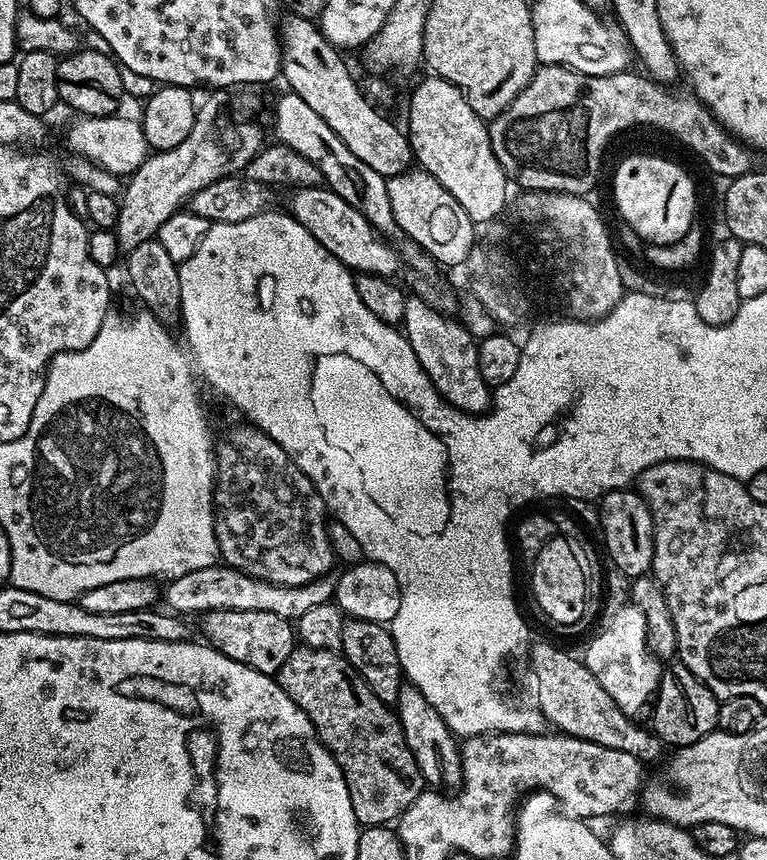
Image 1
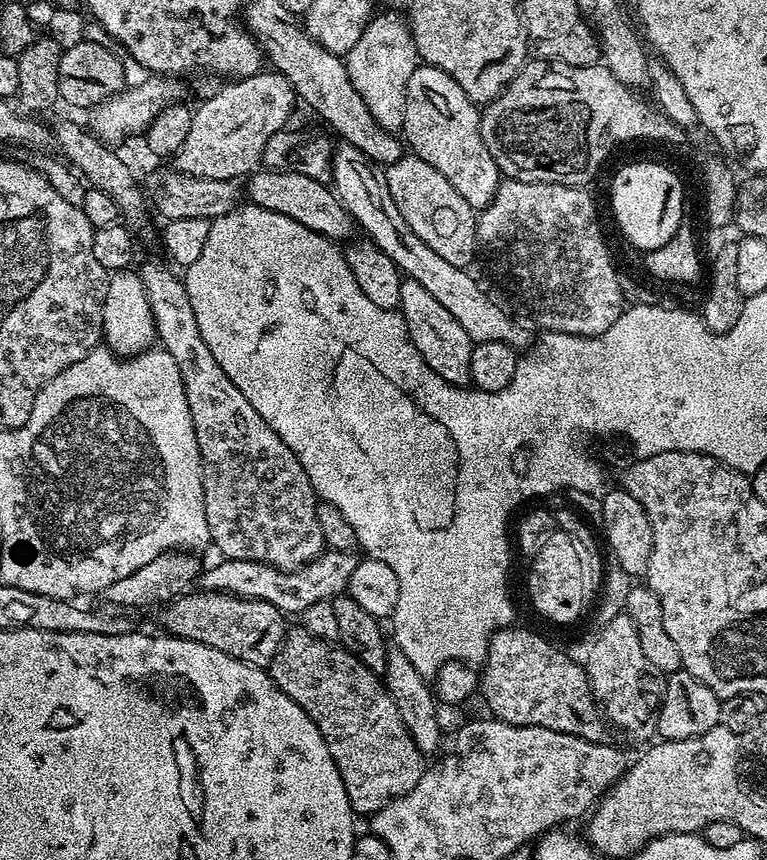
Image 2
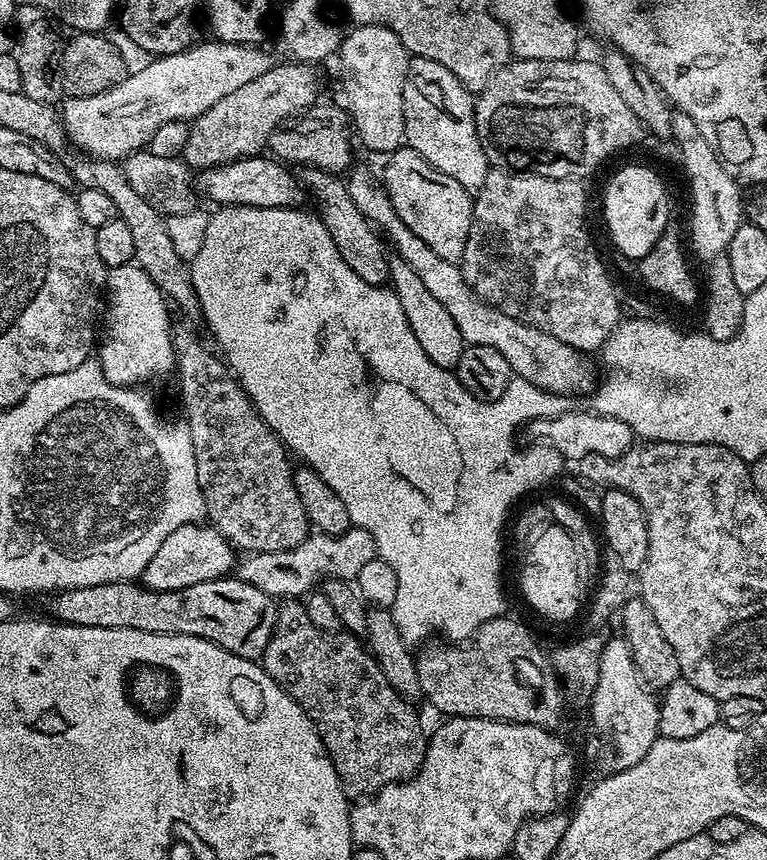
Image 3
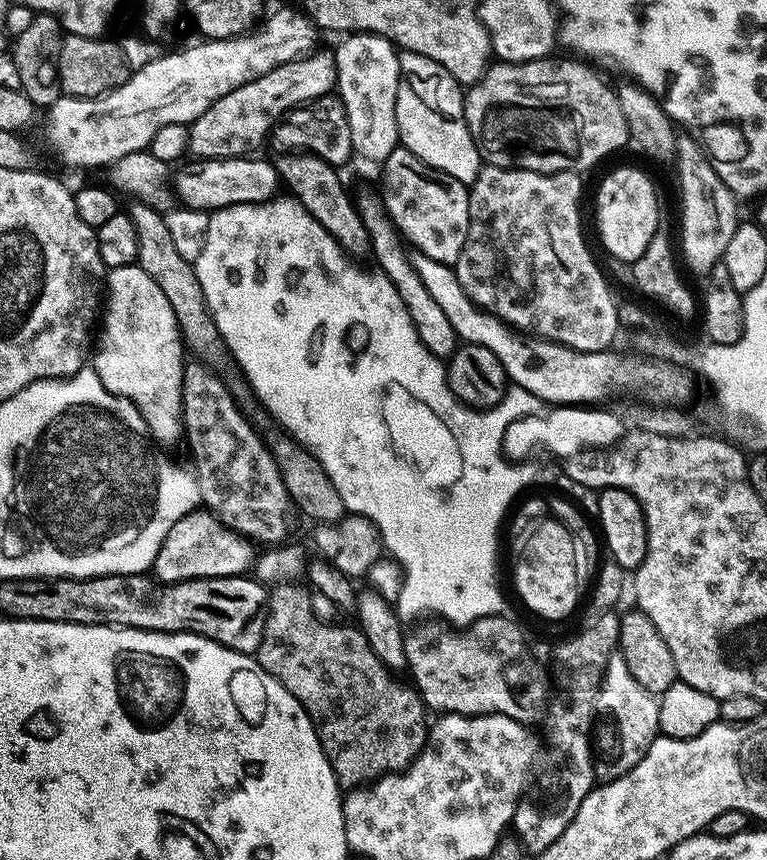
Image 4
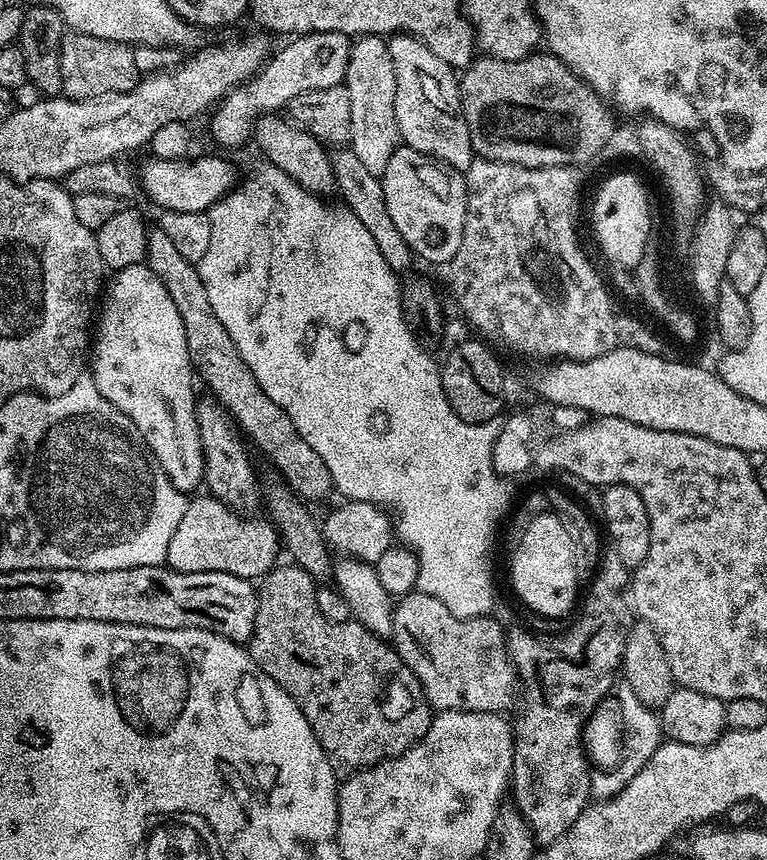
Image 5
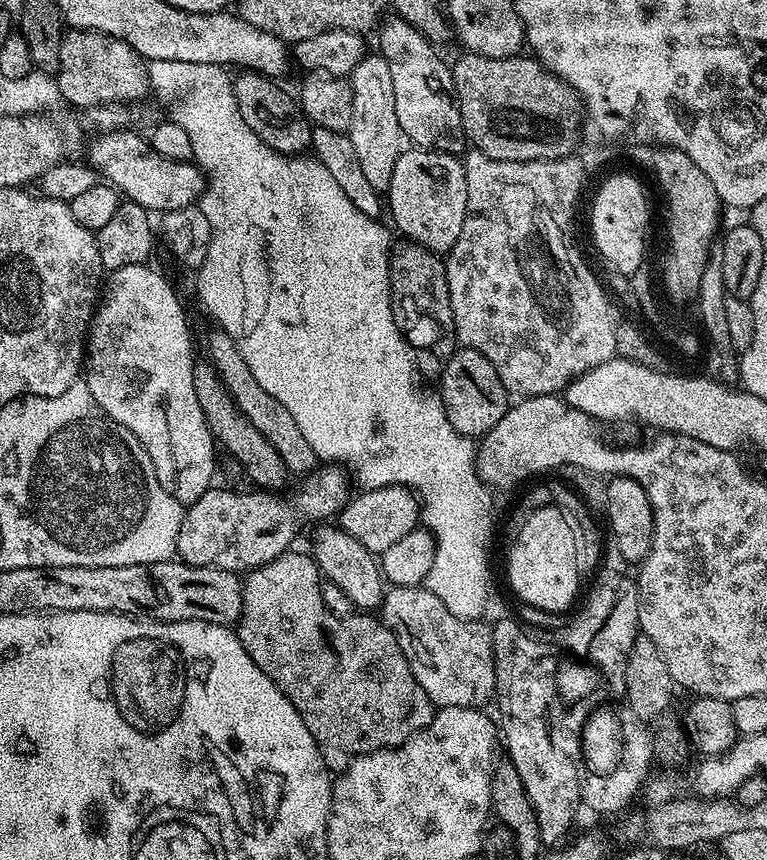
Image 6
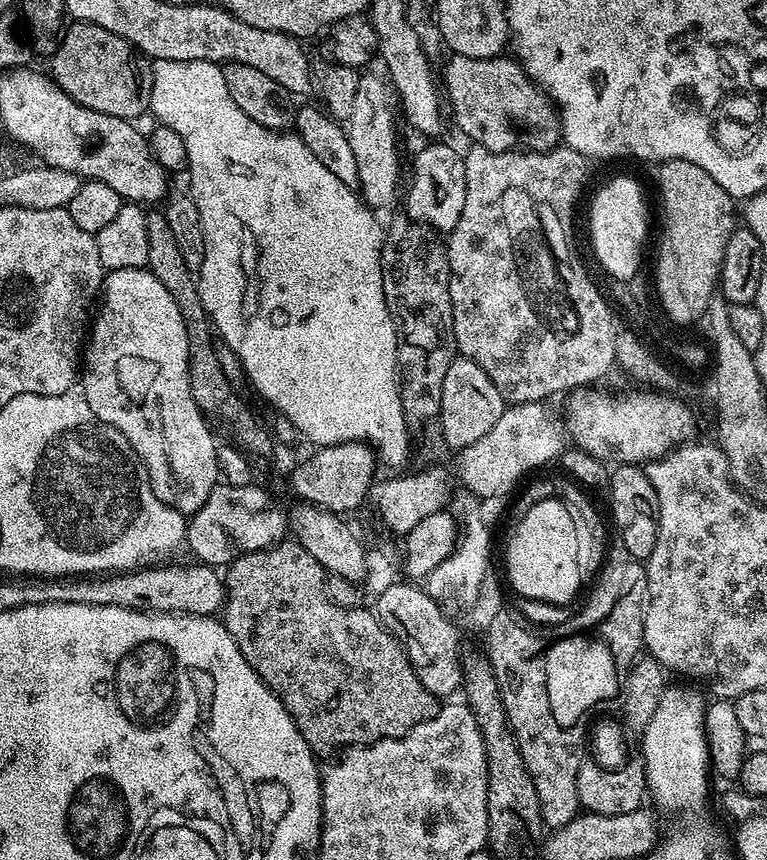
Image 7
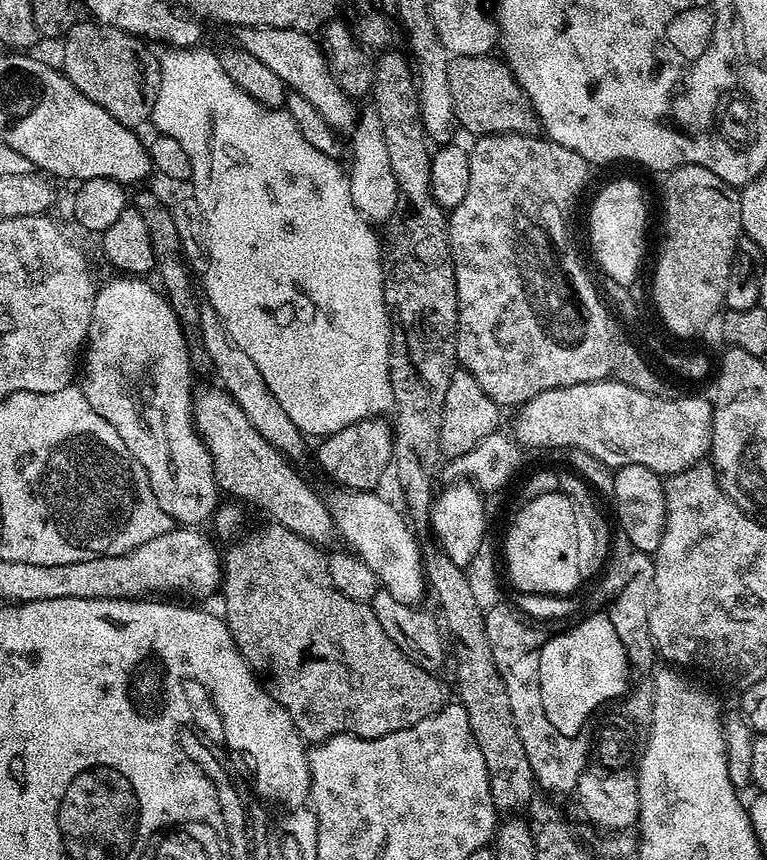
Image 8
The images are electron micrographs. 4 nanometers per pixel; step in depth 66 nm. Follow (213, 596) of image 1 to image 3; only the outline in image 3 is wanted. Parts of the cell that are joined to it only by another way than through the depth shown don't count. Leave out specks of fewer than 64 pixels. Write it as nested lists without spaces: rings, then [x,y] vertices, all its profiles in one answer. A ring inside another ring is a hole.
[[[350,526],[341,536],[316,532],[296,548],[285,552],[254,552],[245,555],[243,559],[244,561],[241,559],[238,564],[239,579],[273,598],[300,598],[311,593],[321,583],[322,578],[355,581],[362,566],[377,559],[377,555],[372,535],[365,528]]]

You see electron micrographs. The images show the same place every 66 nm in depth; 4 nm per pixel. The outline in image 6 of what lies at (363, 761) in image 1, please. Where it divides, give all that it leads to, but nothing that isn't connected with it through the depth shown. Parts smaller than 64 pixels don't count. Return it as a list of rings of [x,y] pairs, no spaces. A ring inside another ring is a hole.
[[[296,550],[286,551],[281,556],[274,558],[273,561],[266,562],[260,568],[249,571],[242,580],[244,601],[234,631],[242,642],[246,654],[250,654],[250,658],[254,658],[258,670],[262,670],[262,674],[266,674],[266,678],[270,678],[274,682],[274,686],[278,686],[278,690],[282,690],[282,694],[286,694],[286,698],[290,698],[294,710],[298,710],[302,722],[306,722],[306,730],[310,730],[314,742],[320,748],[320,754],[324,758],[324,765],[328,767],[328,771],[339,774],[349,768],[357,756],[368,756],[371,752],[377,752],[383,748],[399,748],[414,733],[427,728],[432,722],[434,705],[432,699],[426,694],[426,690],[422,690],[422,686],[418,686],[412,668],[402,654],[402,646],[398,646],[398,638],[394,638],[394,634],[384,625],[383,620],[372,614],[353,614],[343,618],[330,614],[330,610],[322,598],[321,583],[320,567],[316,564],[315,559],[309,553],[307,556],[306,553],[296,552]]]

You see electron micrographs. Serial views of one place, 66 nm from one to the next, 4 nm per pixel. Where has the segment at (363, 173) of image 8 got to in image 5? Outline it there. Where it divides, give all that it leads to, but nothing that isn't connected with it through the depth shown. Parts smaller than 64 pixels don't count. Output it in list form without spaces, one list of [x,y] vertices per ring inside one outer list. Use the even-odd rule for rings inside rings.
[[[359,37],[353,43],[344,85],[350,94],[351,104],[349,145],[368,172],[379,177],[385,172],[392,153],[400,144],[397,116],[394,114],[397,80],[394,78],[393,59],[390,58],[387,41],[383,37]]]

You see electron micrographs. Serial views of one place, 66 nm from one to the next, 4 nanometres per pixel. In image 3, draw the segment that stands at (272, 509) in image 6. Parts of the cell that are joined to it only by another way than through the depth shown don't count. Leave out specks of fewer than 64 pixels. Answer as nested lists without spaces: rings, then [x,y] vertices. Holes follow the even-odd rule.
[[[197,522],[180,526],[162,542],[154,558],[147,563],[140,575],[145,588],[155,592],[185,589],[186,586],[197,585],[198,582],[212,581],[226,575],[236,564],[236,550],[216,528],[210,524]]]

